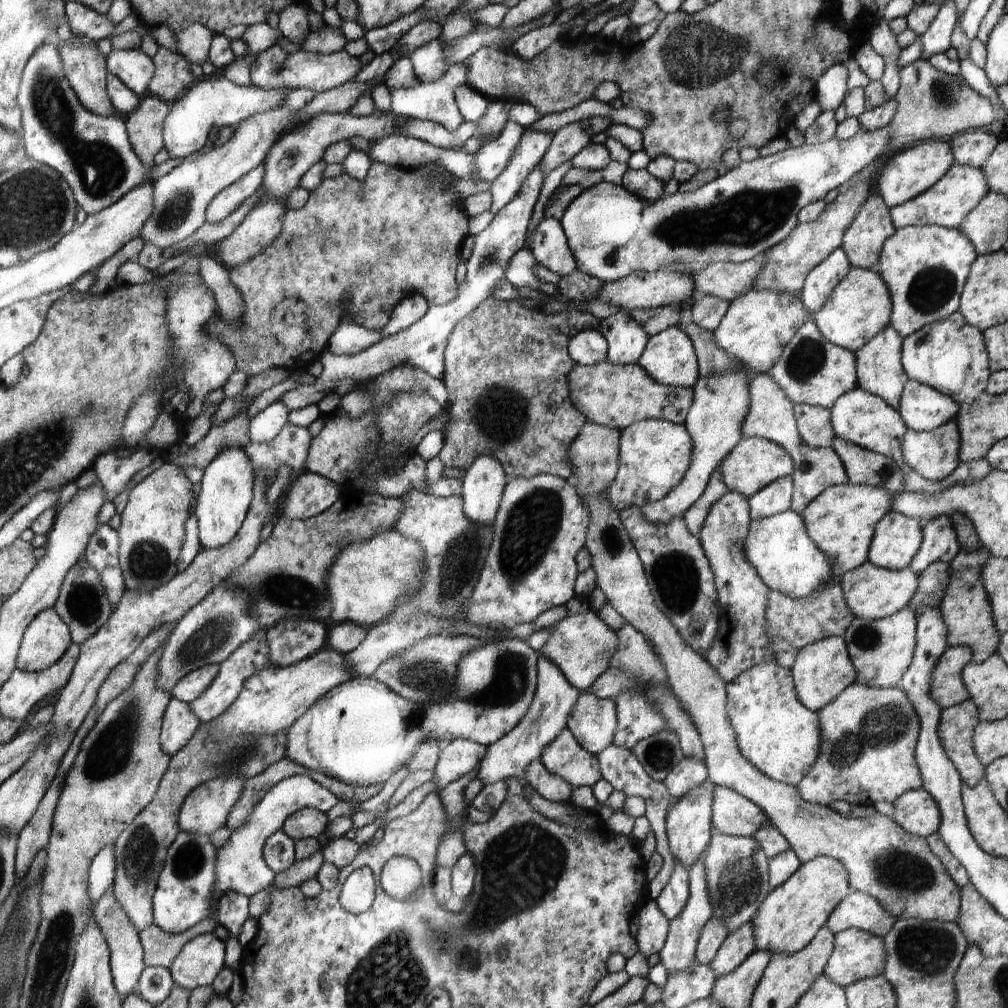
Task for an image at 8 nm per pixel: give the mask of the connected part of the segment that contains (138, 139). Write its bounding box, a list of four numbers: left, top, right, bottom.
[126,94,170,170]

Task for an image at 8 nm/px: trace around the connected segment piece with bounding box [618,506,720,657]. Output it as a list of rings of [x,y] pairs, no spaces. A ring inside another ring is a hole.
[[[628,506],[628,509],[620,510],[618,514],[640,557],[654,603],[671,619],[684,642],[706,657],[706,652],[719,633],[720,601],[711,563],[699,538],[688,529],[683,516],[674,518],[668,524],[652,524],[642,518],[642,510],[638,506]]]

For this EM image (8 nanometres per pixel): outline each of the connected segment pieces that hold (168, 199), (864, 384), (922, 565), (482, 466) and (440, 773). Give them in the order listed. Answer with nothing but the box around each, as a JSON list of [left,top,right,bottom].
[[142,77,386,248],[855,325,907,411],[909,516,959,575],[462,455,507,524],[432,739,487,789]]

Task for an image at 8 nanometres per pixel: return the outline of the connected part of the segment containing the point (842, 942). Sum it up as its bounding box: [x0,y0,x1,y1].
[824,928,887,988]

